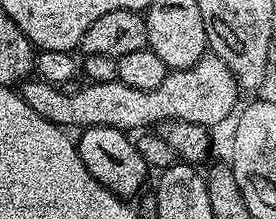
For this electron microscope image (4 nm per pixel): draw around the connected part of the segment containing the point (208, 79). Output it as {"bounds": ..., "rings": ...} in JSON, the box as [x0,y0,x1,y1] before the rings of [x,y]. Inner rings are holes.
{"bounds":[20,54,240,132],"rings":[[[213,54],[203,56],[200,62],[191,67],[169,71],[160,86],[152,91],[138,90],[119,80],[87,83],[80,91],[70,95],[41,78],[23,81],[20,86],[20,94],[28,106],[58,127],[76,126],[75,129],[81,130],[92,126],[112,126],[125,132],[148,130],[164,121],[195,122],[216,128],[233,112],[238,102],[238,92],[240,85],[231,68]]]}

